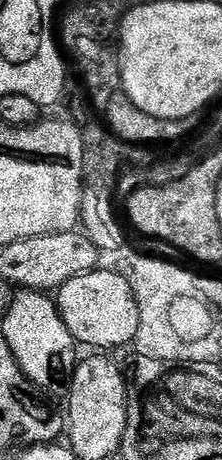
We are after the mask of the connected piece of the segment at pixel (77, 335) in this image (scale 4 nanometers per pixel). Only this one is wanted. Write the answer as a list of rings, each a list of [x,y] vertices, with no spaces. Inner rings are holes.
[[[95,268],[89,274],[81,274],[70,280],[57,291],[56,301],[60,316],[68,332],[72,332],[75,343],[83,347],[95,346],[98,352],[114,352],[110,350],[128,345],[137,336],[138,329],[143,328],[144,322],[138,311],[140,299],[134,295],[129,280],[125,278],[127,275],[102,269]]]

